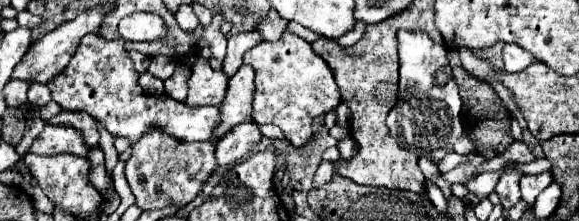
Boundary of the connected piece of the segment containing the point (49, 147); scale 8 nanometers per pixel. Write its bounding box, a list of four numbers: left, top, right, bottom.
[30,124,90,158]

